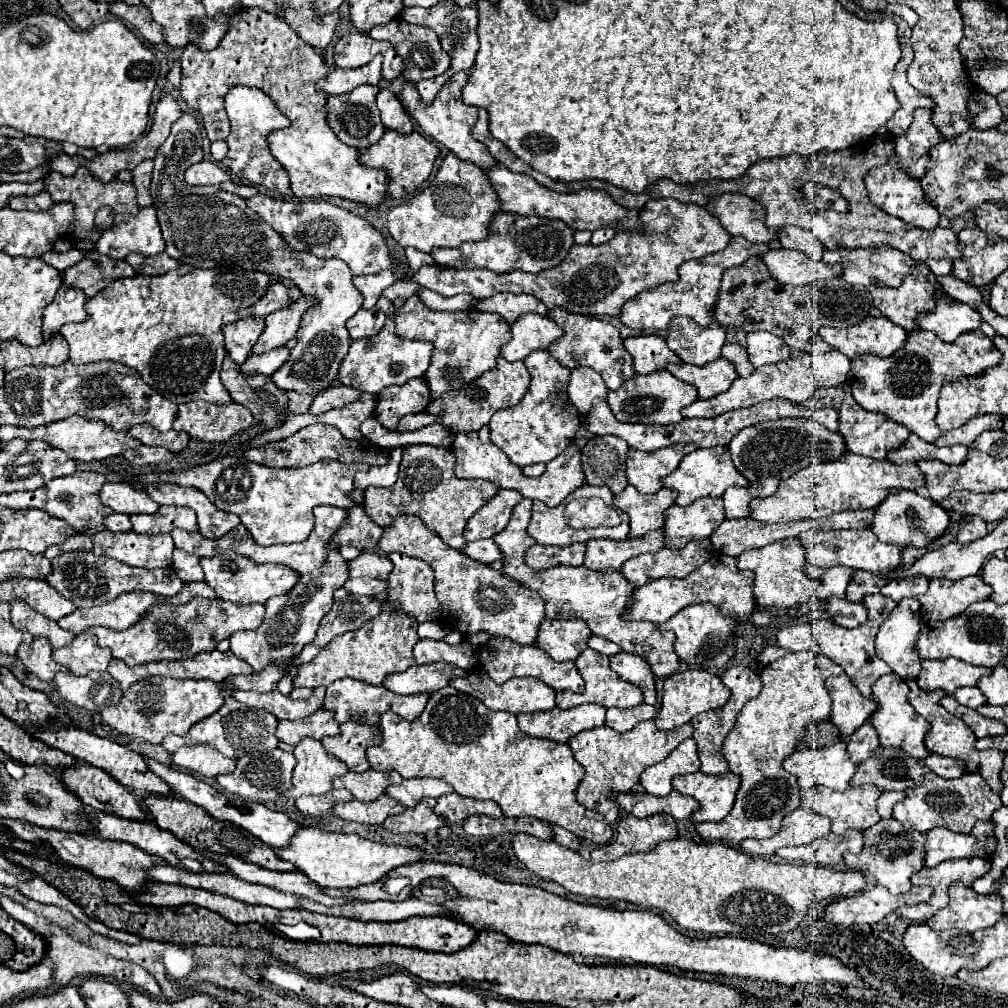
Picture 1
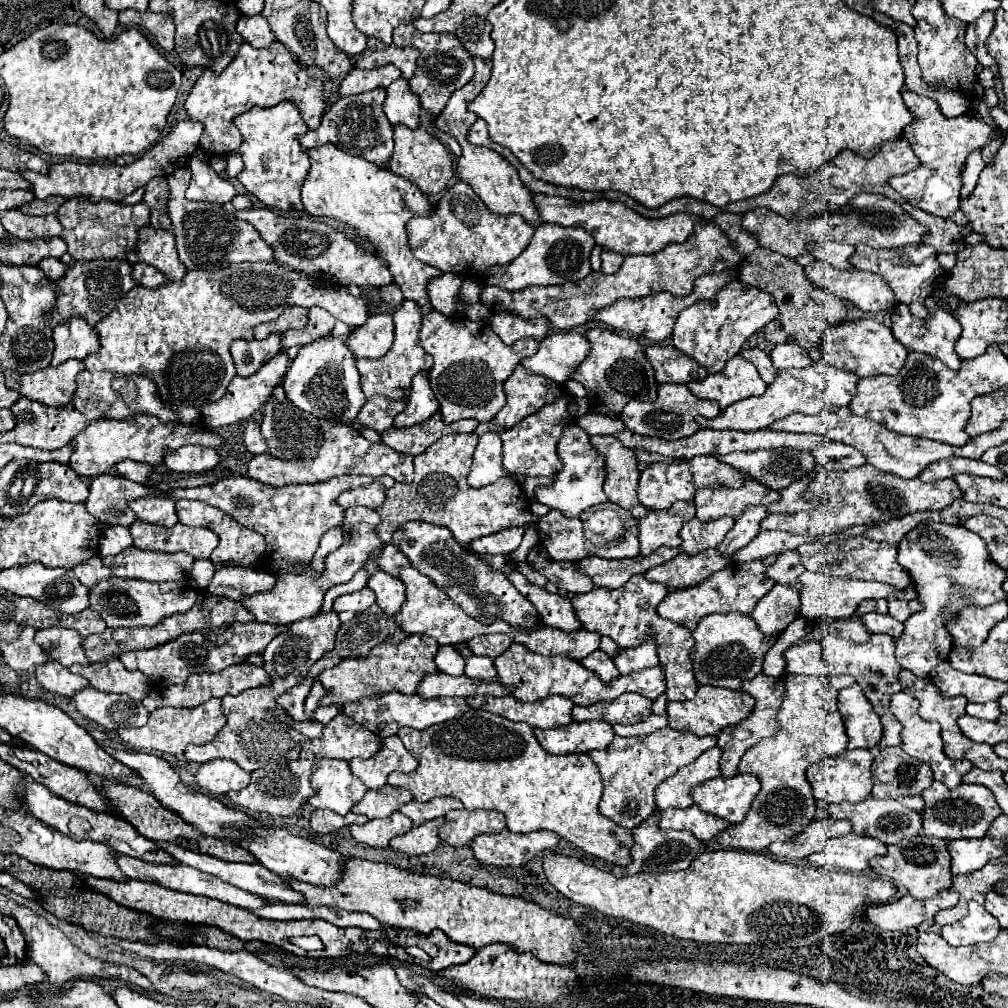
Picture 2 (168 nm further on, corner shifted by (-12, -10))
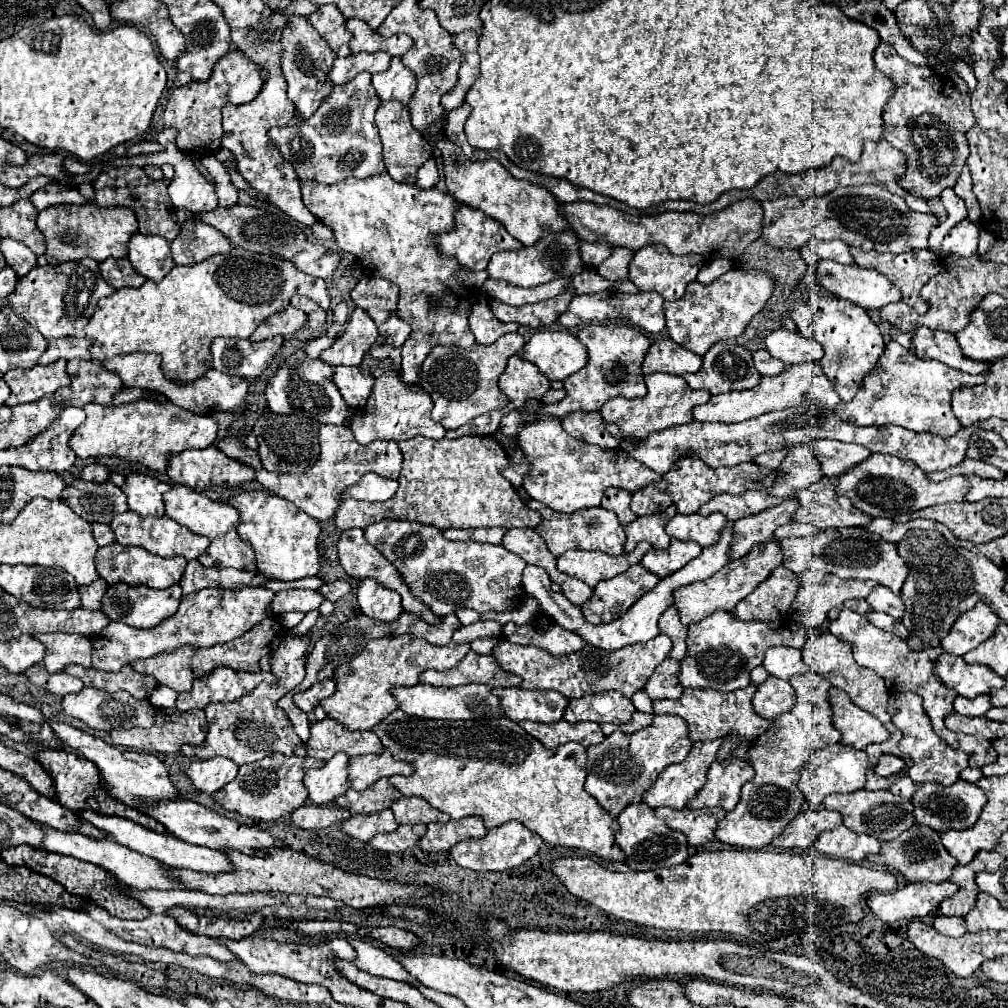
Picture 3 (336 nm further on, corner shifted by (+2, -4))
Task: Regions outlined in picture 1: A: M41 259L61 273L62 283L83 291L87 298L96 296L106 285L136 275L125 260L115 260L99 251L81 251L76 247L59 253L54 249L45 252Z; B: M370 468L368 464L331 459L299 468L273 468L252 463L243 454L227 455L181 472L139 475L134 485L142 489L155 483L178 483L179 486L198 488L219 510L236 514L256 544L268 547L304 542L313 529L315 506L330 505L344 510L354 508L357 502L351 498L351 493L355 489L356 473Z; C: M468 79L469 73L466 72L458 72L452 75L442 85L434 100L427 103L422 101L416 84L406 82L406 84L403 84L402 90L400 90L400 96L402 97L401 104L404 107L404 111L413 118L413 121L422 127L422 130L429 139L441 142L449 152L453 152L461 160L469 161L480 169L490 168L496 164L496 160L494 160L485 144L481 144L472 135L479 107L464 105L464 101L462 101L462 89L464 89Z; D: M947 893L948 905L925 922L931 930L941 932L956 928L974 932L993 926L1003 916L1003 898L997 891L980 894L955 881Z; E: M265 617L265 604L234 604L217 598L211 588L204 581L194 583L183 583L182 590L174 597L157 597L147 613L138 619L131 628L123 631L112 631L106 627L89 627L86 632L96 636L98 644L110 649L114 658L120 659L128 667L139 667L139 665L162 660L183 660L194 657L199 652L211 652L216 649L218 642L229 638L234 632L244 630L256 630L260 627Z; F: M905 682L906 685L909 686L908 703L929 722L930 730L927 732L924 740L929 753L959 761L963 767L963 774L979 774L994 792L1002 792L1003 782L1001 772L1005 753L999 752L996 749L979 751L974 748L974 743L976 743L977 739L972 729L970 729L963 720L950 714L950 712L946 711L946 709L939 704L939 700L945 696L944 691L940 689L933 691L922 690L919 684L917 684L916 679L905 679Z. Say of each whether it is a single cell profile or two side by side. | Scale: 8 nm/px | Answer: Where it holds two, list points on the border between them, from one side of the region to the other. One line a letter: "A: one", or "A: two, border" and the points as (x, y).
A: two, border (87, 251), (79, 260), (67, 267), (63, 273)
B: one
C: one
D: one
E: two, border (216, 597), (209, 598), (194, 595), (186, 602), (179, 603), (169, 602), (165, 599)
F: one

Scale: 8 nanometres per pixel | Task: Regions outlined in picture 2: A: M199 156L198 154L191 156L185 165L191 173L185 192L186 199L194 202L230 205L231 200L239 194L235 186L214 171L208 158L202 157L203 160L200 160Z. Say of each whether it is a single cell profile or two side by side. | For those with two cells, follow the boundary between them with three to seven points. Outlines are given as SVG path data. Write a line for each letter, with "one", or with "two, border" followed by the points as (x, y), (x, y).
A: one

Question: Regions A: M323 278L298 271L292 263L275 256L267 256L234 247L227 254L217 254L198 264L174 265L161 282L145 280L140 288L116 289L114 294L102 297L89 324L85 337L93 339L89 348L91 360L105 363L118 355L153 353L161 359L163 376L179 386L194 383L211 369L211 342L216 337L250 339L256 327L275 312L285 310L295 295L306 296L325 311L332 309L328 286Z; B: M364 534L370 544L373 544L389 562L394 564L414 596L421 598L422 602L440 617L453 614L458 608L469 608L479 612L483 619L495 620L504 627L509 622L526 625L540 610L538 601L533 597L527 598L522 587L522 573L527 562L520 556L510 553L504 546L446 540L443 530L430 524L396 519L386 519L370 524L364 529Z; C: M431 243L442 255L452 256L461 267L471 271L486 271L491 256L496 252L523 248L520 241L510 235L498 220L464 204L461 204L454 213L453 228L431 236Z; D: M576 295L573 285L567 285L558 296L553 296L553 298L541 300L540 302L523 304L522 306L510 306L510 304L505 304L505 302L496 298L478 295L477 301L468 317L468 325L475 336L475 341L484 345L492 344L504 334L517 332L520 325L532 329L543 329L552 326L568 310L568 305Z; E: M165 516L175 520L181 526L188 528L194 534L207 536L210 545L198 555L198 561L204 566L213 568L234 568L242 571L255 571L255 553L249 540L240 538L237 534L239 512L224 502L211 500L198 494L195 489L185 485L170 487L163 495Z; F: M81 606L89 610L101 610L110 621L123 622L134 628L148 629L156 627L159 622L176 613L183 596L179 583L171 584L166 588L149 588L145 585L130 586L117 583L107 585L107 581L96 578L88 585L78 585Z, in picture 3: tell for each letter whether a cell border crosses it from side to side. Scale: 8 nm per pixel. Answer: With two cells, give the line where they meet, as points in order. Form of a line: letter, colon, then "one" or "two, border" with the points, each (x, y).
A: one
B: two, border (526, 597), (514, 609), (490, 610), (482, 615)
C: one
D: two, border (488, 298), (486, 301), (487, 306), (499, 319), (506, 322), (514, 321), (519, 325)
E: one
F: two, border (107, 585), (99, 599), (101, 609)

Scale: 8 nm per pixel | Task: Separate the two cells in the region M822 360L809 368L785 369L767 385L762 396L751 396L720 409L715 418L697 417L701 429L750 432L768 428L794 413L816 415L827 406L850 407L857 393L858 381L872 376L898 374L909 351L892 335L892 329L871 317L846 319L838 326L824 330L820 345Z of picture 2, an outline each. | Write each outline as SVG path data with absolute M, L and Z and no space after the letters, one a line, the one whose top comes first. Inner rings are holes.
M871 317L846 319L838 326L824 330L820 345L822 360L829 366L854 373L859 379L872 376L895 376L898 374L909 351L892 335L892 329Z
M821 360L809 368L785 369L767 385L762 396L751 396L720 409L715 418L697 417L701 429L737 430L750 432L768 428L771 424L794 413L816 415L827 406L850 407L857 393L859 378L847 370L841 370Z

